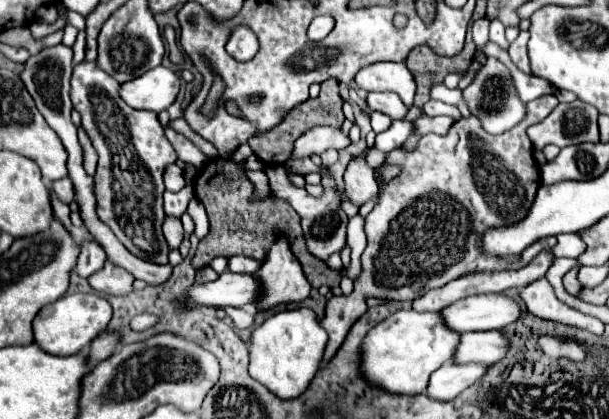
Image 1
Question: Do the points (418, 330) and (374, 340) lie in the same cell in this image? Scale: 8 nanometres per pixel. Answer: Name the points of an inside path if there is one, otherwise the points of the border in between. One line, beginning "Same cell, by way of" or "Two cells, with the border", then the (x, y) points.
Same cell, by way of (396, 342)

